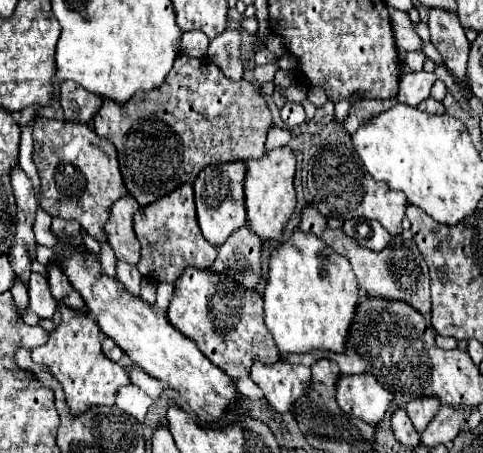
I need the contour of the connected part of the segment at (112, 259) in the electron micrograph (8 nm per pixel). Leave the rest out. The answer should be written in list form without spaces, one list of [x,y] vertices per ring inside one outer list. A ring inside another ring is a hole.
[[[104,243],[100,247],[102,247],[102,255],[100,255],[102,271],[104,271],[104,275],[116,279],[116,255],[114,255],[114,251],[112,251],[112,247],[108,243]]]

